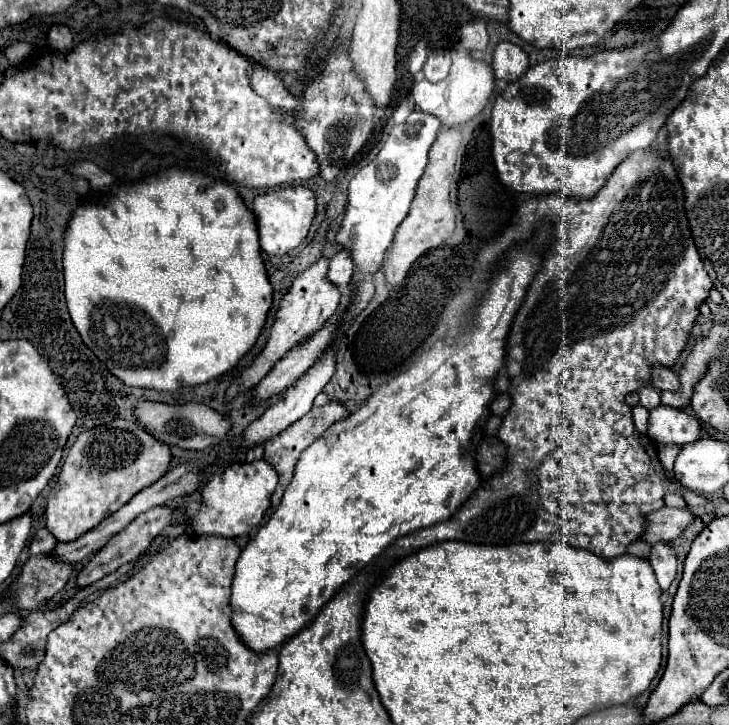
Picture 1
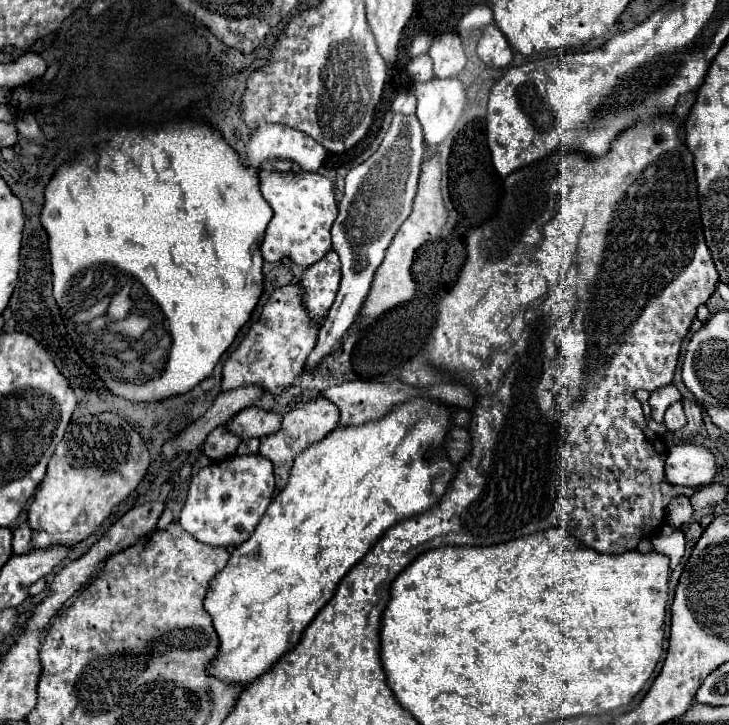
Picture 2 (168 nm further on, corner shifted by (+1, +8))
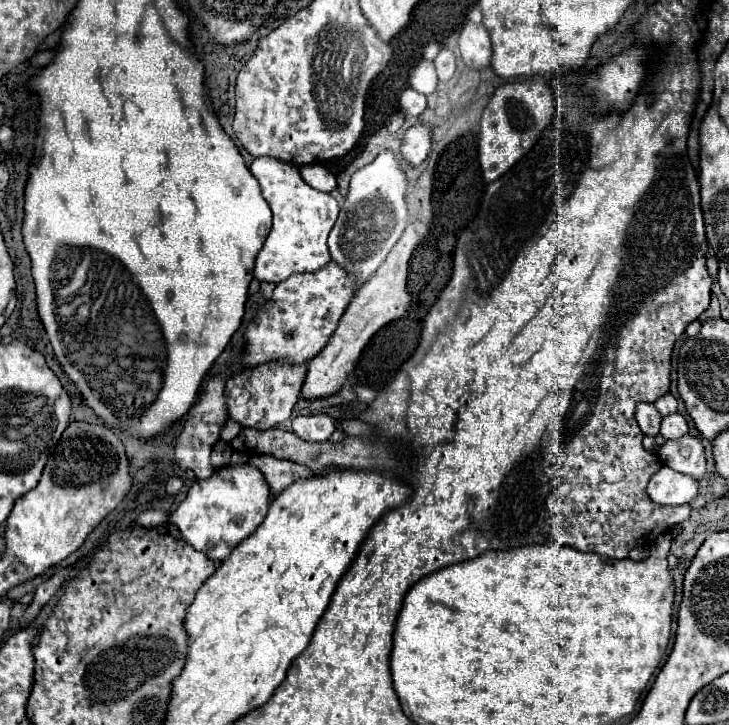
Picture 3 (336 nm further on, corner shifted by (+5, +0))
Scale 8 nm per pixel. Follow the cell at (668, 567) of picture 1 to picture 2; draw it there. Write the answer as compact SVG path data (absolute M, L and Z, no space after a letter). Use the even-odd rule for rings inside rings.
M662 526L652 538L650 538L654 550L658 554L666 554L670 558L670 570L674 570L684 554L684 536L678 528L670 528L670 526Z

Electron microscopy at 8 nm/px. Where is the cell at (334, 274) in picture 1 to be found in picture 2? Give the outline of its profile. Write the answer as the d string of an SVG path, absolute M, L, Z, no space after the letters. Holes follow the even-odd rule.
M330 250L322 260L306 268L300 278L300 284L306 290L306 306L310 310L310 318L322 322L334 302L340 284L338 254Z

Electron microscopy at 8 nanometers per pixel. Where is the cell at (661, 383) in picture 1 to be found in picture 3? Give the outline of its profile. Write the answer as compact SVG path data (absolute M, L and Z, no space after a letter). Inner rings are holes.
M688 434L678 440L668 440L660 448L658 456L666 466L678 470L680 474L690 474L694 480L704 478L706 458L704 458L704 448L700 444L700 438L692 438Z

